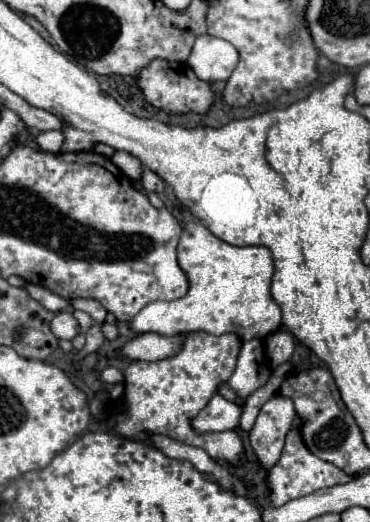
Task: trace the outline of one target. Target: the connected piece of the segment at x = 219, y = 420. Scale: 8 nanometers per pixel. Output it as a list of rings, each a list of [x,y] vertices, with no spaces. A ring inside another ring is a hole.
[[[215,394],[211,402],[191,420],[191,426],[197,434],[207,434],[207,432],[223,432],[223,430],[233,430],[239,426],[241,418],[241,408],[223,396]]]

